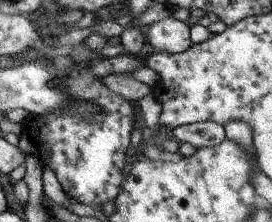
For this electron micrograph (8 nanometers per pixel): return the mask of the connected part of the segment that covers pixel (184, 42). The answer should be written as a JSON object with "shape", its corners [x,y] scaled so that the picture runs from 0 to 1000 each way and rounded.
{"shape":[[[636,72],[533,126],[533,167],[581,230],[629,243],[669,239],[710,198],[702,122]]]}

